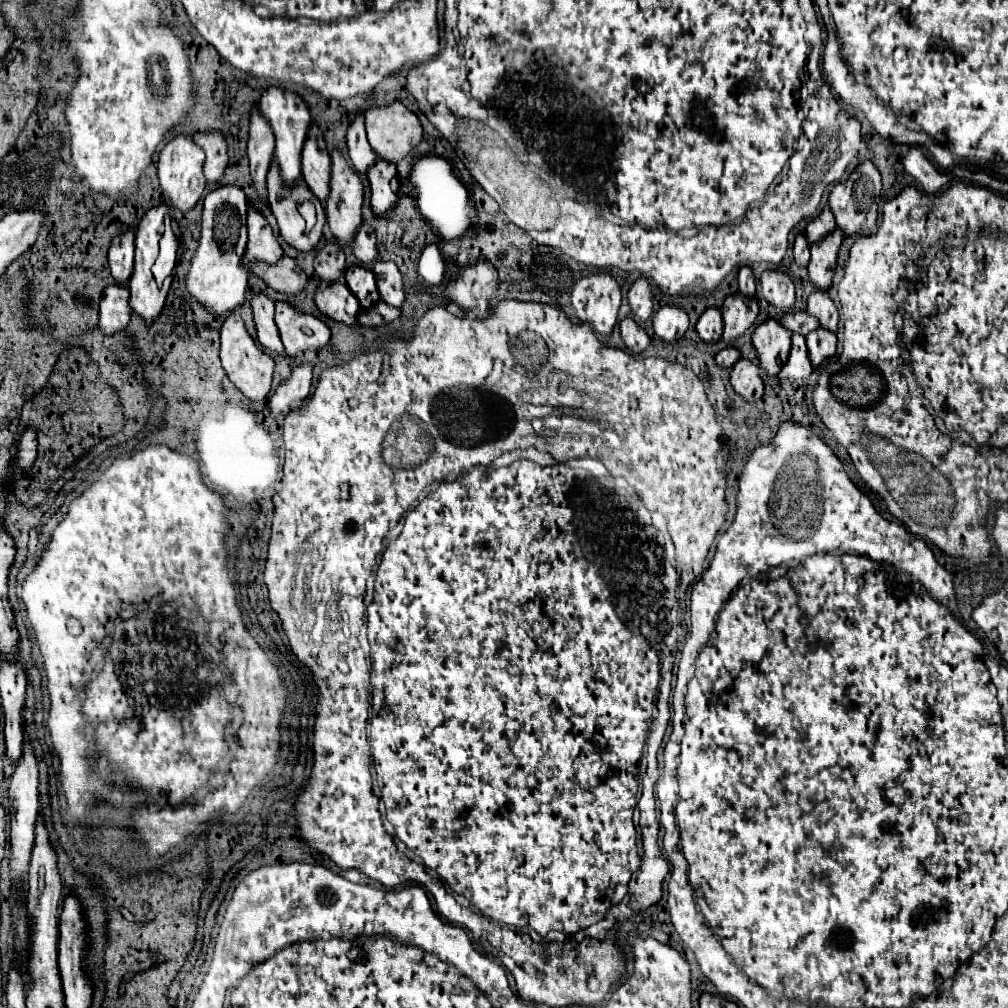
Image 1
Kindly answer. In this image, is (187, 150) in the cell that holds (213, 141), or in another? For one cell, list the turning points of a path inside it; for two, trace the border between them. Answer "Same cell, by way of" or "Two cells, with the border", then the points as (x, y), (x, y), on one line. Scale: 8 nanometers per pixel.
Two cells, with the border (192, 136), (195, 145), (198, 145), (205, 152), (206, 159), (203, 165), (203, 173), (208, 184)

